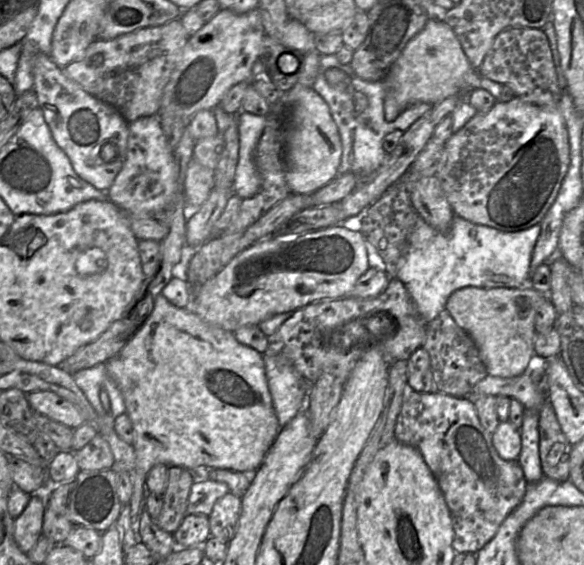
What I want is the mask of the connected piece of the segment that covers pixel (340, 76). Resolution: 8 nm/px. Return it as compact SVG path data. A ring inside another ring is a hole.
M321 55L319 72L313 89L326 101L336 123L342 143L342 156L338 175L354 173L360 178L373 174L384 162L387 154L382 148L383 138L395 131L407 131L410 126L432 107L418 103L408 107L397 118L387 121L384 113L386 85L384 81L367 81L355 75L349 64L341 64L336 55Z

